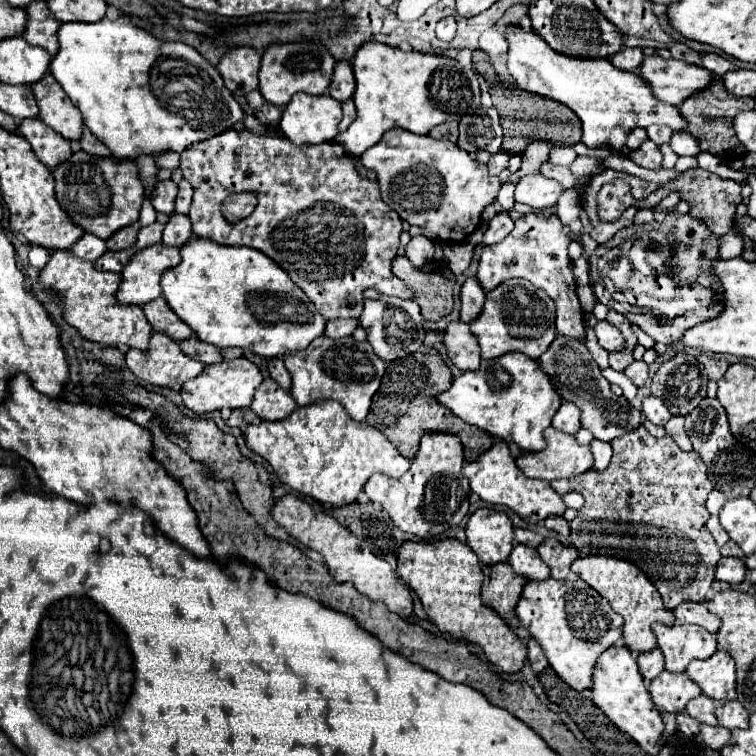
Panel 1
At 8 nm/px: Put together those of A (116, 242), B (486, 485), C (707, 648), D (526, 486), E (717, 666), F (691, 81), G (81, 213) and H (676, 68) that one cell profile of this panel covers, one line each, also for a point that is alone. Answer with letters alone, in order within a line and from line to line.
A
B D
C
E
F H
G

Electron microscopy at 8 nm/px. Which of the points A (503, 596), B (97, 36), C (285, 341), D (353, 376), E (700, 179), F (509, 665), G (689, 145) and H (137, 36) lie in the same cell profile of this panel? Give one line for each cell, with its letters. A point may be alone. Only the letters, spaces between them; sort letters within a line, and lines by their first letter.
A
B H
C
D
E
F
G

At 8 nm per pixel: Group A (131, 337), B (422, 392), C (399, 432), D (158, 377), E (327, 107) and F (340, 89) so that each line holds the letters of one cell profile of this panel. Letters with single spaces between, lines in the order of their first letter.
A
B C
D
E
F

